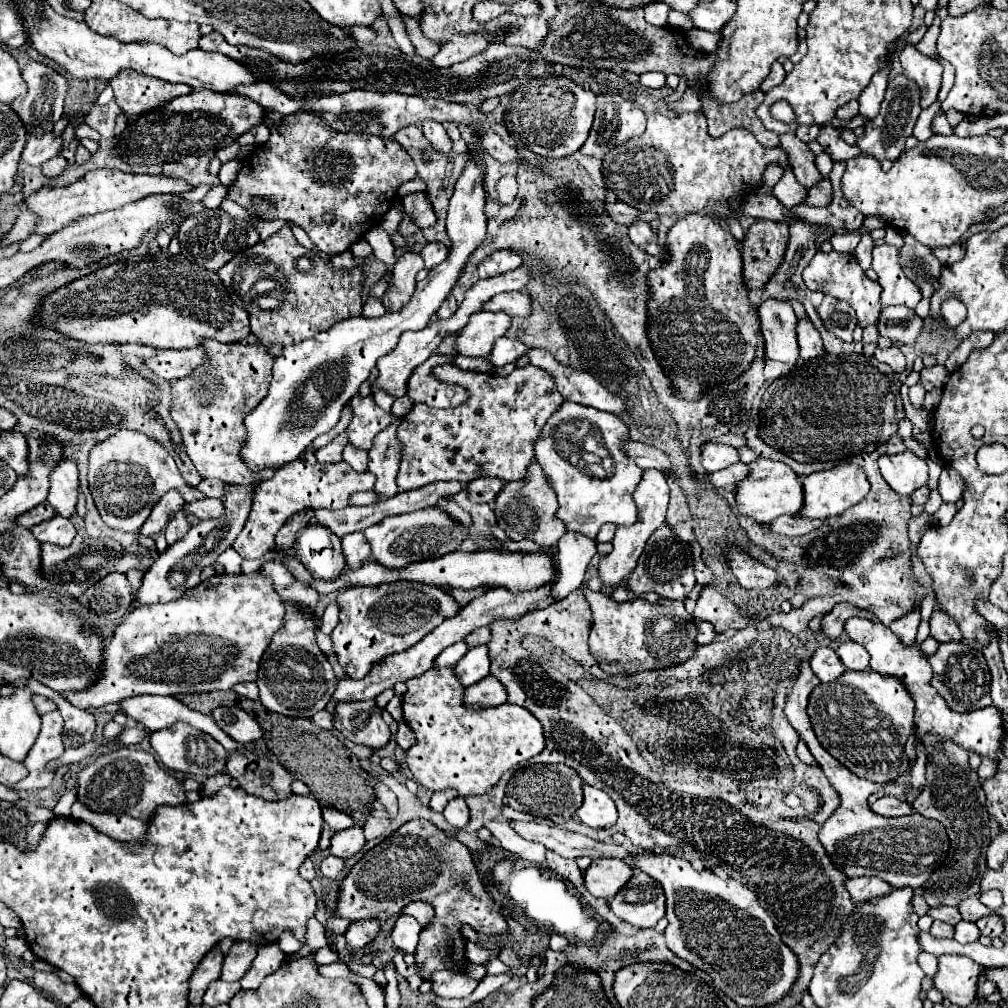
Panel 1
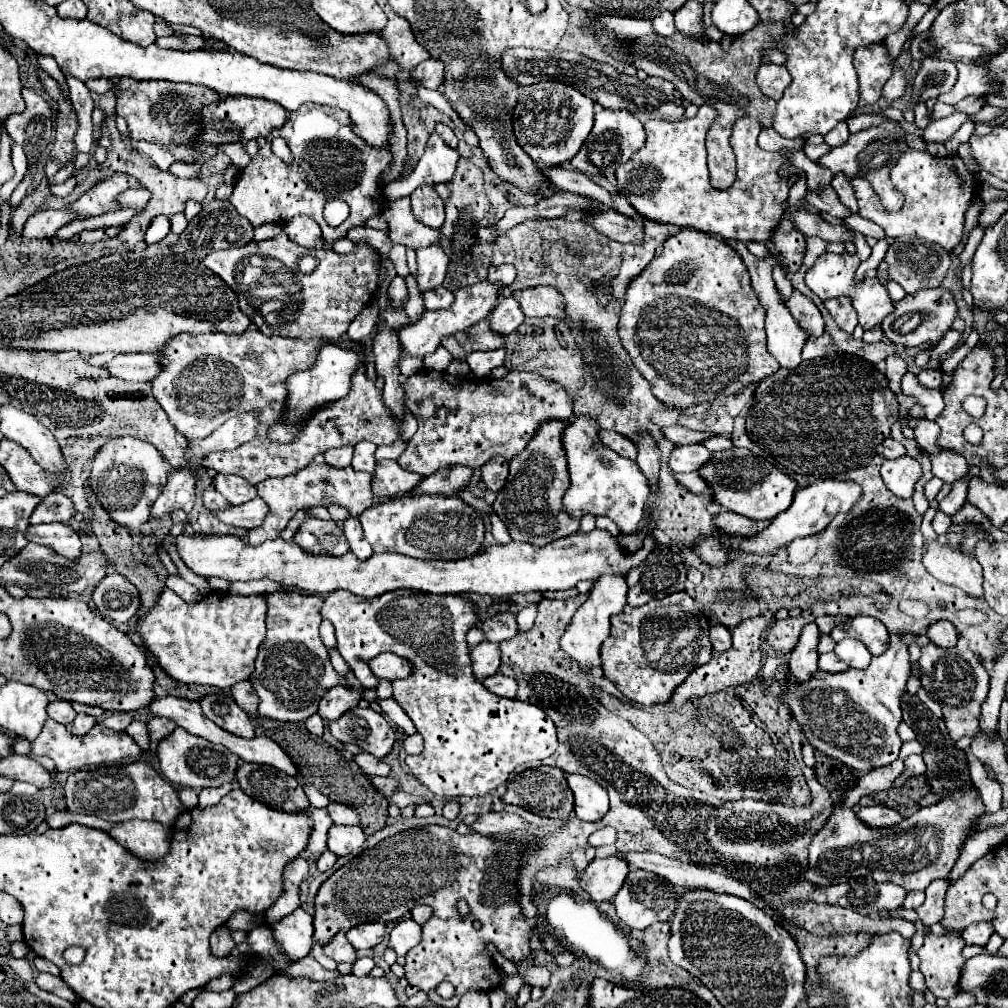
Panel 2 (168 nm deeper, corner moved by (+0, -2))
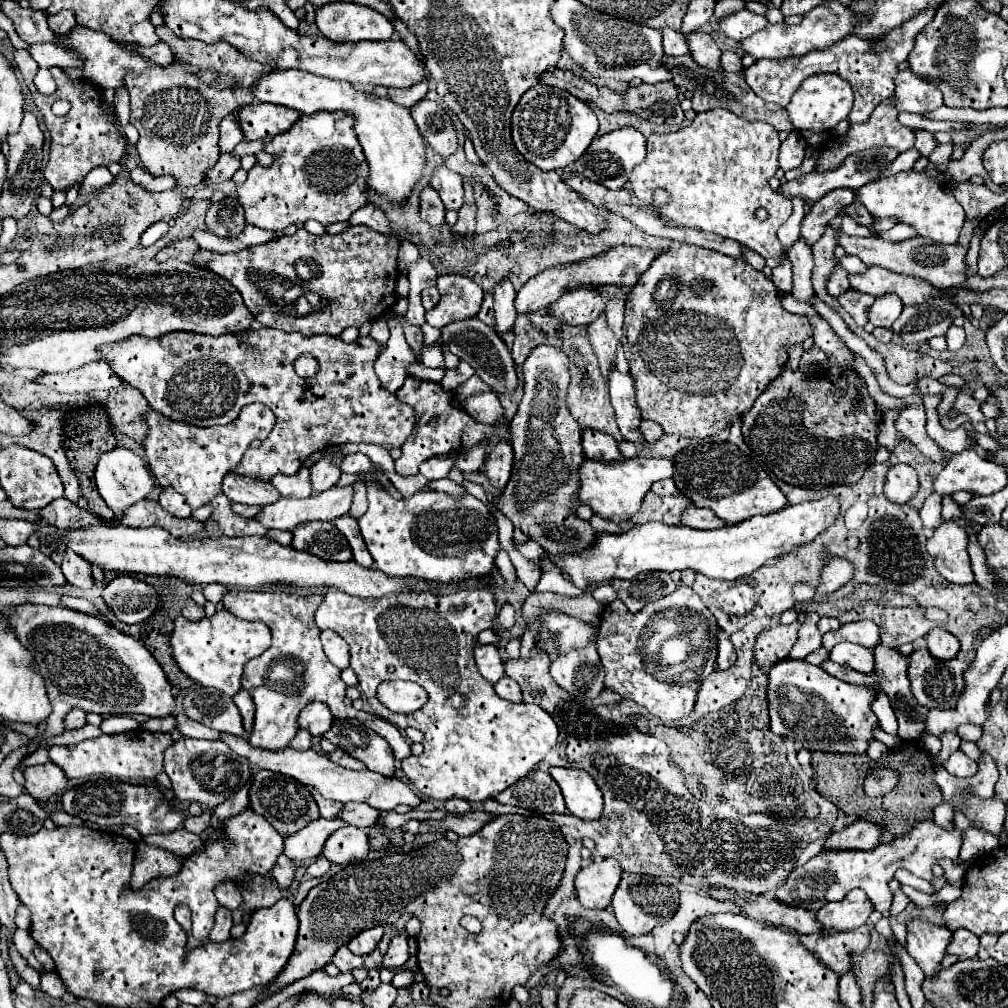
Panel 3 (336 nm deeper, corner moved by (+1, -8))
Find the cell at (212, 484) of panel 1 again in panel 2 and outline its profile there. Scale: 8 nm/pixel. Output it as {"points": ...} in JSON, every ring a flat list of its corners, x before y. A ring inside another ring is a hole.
{"points":[[217,475,215,477,215,489,225,495,231,505,243,505,257,497,257,487,243,481,239,475]]}

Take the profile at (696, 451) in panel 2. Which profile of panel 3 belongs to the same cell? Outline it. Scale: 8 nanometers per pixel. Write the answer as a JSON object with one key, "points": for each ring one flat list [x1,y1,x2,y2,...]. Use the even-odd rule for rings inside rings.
{"points":[[634,457,634,459,622,459,622,461,610,461,610,463,600,463,600,461,590,461,584,459,582,469,580,469,580,503,592,507,596,515,602,519,608,519,612,523,624,525,630,521,632,515,636,515,638,507,642,505,642,499,650,491,652,483,672,477,674,475,674,459,658,457,658,459,644,459,644,457]]}

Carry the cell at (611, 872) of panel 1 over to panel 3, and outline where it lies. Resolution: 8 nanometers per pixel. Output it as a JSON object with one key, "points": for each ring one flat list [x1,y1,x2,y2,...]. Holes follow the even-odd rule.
{"points":[[616,859,592,861,576,875,576,895,586,909,606,909,622,879,622,867]]}

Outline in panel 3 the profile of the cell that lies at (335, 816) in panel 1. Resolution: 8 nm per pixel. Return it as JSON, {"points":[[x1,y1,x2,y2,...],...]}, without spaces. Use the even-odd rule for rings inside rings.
{"points":[[346,803,342,807,342,811,338,813,338,817,342,821,346,821,348,825,364,829,364,827,370,827,370,825,374,825,378,821,380,811,368,807,366,803]]}

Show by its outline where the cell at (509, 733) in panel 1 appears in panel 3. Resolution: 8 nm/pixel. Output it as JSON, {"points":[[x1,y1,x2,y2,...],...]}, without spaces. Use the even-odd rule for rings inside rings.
{"points":[[330,587,316,611,316,625,336,631,350,645,350,667,358,675,360,689,374,713,392,725,416,727,424,733,424,753,402,761,402,771,424,797,440,801,460,797,470,803,496,797,500,791,532,771,532,767,536,767,558,741,558,727,544,709,538,705,504,701,495,693,490,682,482,685,482,675,476,669,472,651,476,647,478,633,492,627,494,617,496,605,490,589,462,589,450,595,400,593,380,599,358,599],[386,679,418,683,426,689,428,703,414,713,390,711,376,699,376,687]]}

